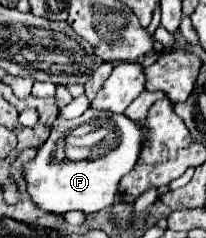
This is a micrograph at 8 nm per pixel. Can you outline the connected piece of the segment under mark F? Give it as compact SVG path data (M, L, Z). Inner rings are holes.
M89 107L81 117L71 121L59 121L53 125L49 139L41 145L37 157L27 163L25 167L25 179L27 179L27 191L35 205L49 213L67 213L67 211L83 211L87 215L97 213L101 209L107 209L115 203L115 197L119 193L119 181L123 175L127 175L133 165L137 163L141 149L147 141L149 129L141 125L141 121L129 119L127 115L117 115L109 111L97 111ZM89 131L103 131L103 139L95 143L101 153L99 157L87 157L81 161L71 161L69 155L63 159L57 159L57 147L59 141L65 143L69 135L85 135Z

